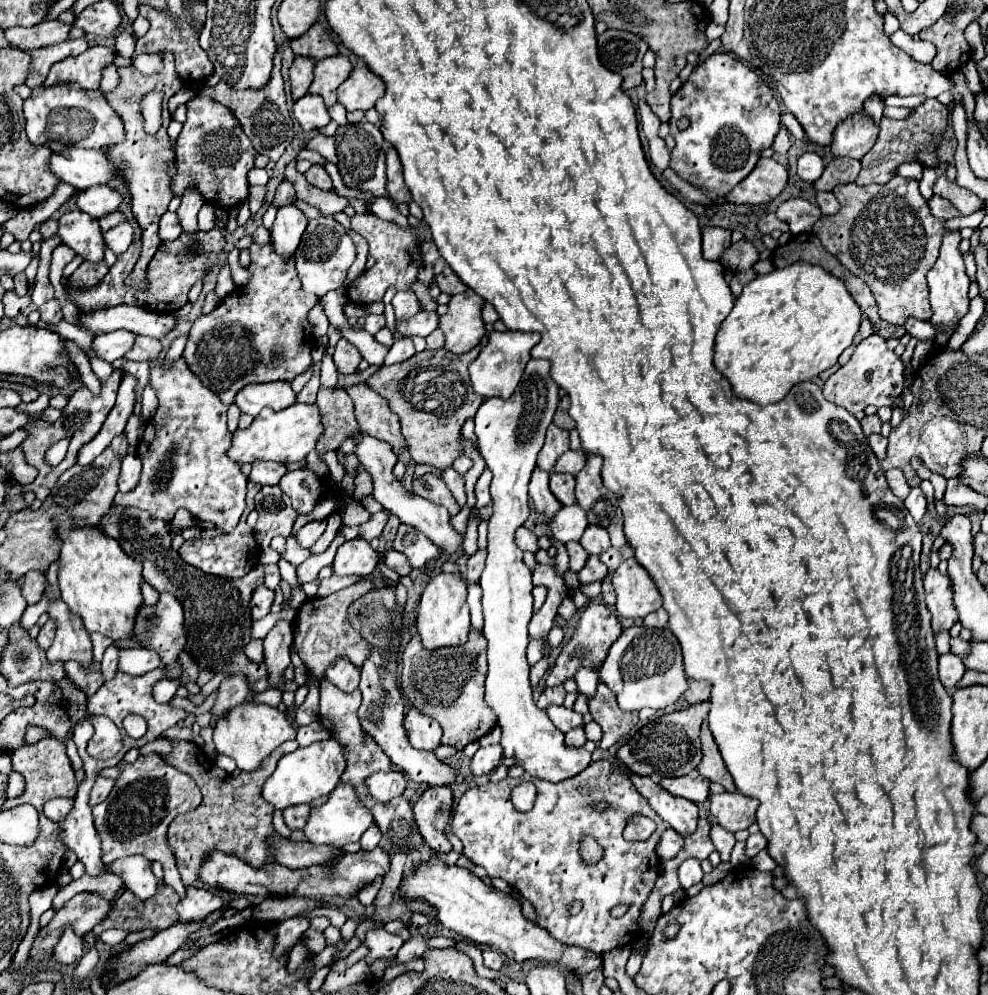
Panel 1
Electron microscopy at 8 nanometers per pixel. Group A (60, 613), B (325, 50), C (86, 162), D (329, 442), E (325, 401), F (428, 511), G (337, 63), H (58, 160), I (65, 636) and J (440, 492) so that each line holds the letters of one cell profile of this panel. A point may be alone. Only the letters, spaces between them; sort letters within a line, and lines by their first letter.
A I
B
C H
D E
F
G
J

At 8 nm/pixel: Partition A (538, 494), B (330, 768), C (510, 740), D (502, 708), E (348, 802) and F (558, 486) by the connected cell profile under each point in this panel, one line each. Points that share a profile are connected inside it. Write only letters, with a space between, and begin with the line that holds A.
A
B
C D
E
F

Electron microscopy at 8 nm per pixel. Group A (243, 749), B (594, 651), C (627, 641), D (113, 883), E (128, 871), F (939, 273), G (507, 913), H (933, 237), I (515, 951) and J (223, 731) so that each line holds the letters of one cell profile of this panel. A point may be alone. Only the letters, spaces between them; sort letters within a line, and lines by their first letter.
A J
B
C
D
E
F
G I
H

